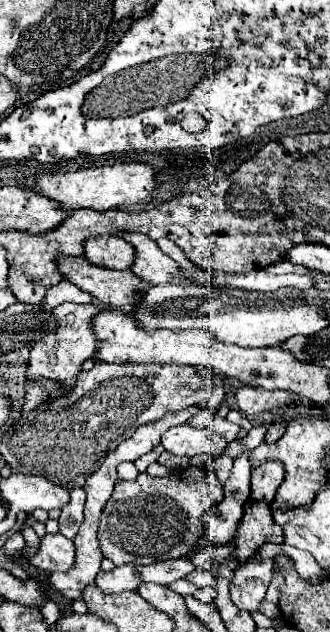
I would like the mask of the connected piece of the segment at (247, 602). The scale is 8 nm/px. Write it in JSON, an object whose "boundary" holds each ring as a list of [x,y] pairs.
{"boundary":[[[249,580],[249,582],[243,582],[239,586],[231,586],[229,590],[231,590],[231,600],[235,602],[237,608],[255,612],[265,602],[267,584],[263,584],[259,580]]]}

